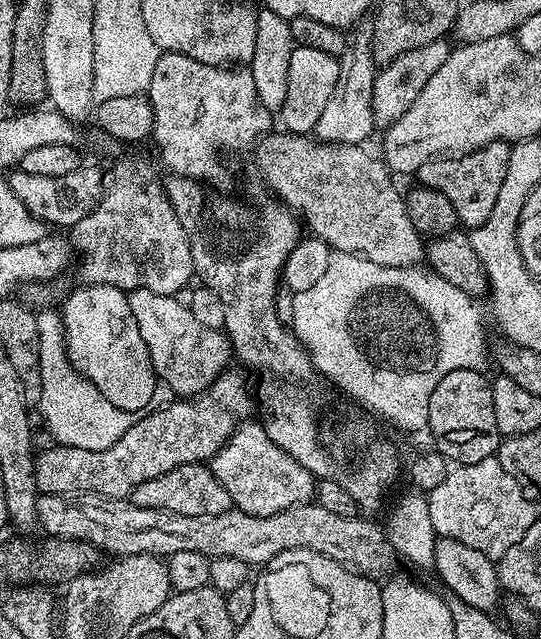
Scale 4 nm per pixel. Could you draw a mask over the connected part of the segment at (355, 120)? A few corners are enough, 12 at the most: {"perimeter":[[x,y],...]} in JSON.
{"perimeter":[[371,31],[347,41],[313,137],[365,143],[376,130]]}

